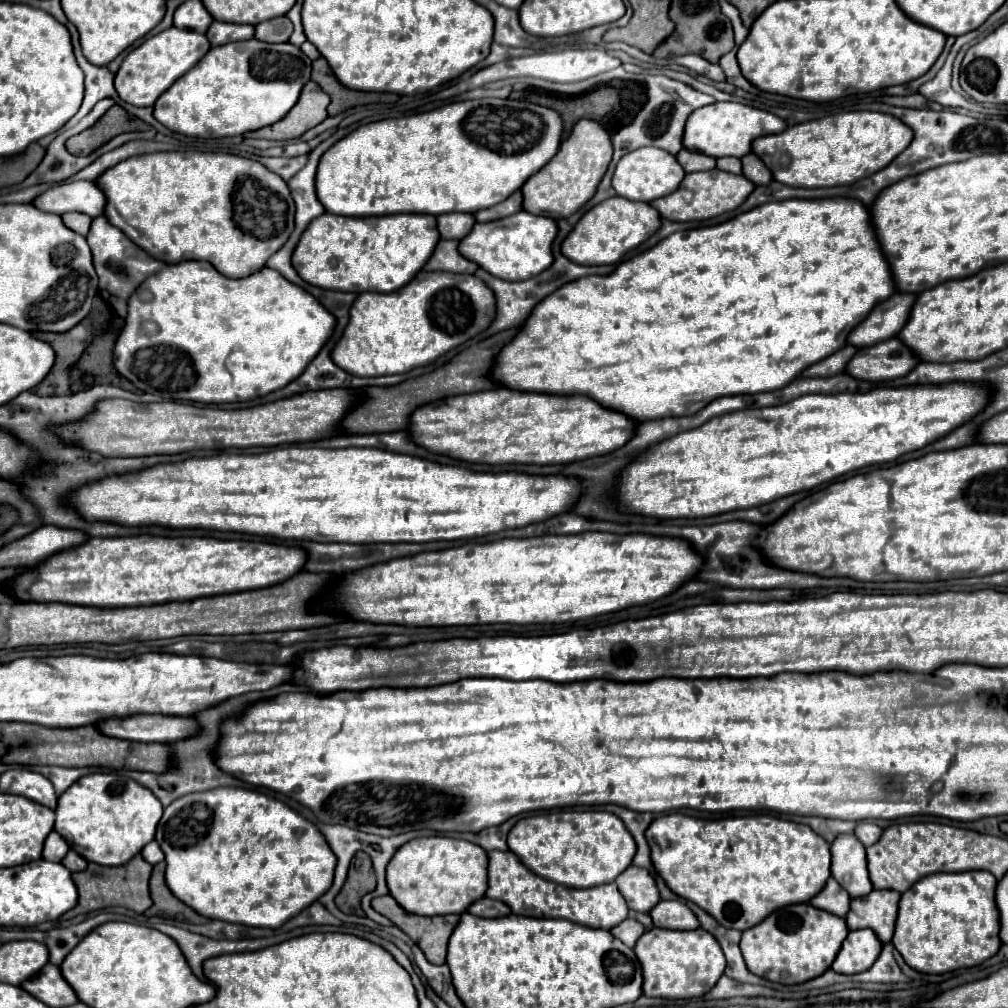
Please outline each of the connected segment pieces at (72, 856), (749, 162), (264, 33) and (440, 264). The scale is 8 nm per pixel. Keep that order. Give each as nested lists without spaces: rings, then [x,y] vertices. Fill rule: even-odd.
[[[72,849],[66,853],[66,857],[64,857],[62,863],[64,863],[64,867],[70,869],[72,873],[74,873],[74,871],[84,871],[86,865],[88,865],[88,863],[84,861],[84,857],[80,857],[80,855],[78,855],[76,851],[72,851]]]
[[[754,153],[744,155],[740,161],[742,161],[742,175],[748,177],[748,181],[752,181],[754,185],[768,185],[772,181],[772,173]]]
[[[276,17],[268,19],[260,25],[256,25],[254,37],[266,43],[284,43],[292,35],[292,23],[288,17]]]
[[[440,239],[432,257],[426,261],[424,269],[444,269],[448,273],[474,273],[478,269],[476,263],[464,259],[458,253],[458,241],[444,241]]]

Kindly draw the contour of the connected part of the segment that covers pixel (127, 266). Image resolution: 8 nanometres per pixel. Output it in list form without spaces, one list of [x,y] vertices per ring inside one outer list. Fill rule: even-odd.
[[[106,217],[92,219],[90,233],[86,235],[86,241],[92,249],[92,261],[100,279],[100,297],[118,313],[118,317],[126,317],[126,301],[134,293],[134,289],[152,273],[158,273],[166,263],[150,257],[146,251],[142,251],[138,245],[134,245],[118,227],[110,225]]]

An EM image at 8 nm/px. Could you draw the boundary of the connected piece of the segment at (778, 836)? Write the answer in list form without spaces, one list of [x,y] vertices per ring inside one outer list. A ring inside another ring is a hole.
[[[670,813],[652,821],[646,839],[652,849],[652,863],[666,885],[676,895],[700,905],[728,929],[746,931],[764,921],[768,913],[784,905],[810,901],[830,877],[830,845],[808,825],[772,815],[727,815],[719,819],[698,819],[682,813]]]

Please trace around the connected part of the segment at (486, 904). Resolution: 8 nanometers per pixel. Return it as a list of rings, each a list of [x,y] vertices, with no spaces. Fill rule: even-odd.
[[[482,897],[470,907],[470,913],[478,917],[504,917],[510,913],[510,907],[504,905],[502,901],[492,901],[488,897]]]

